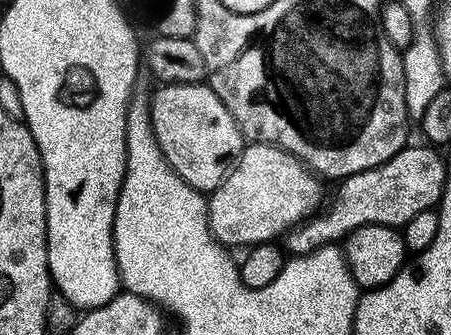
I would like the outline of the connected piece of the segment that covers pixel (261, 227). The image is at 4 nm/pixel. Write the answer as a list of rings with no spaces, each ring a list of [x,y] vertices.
[[[247,143],[221,186],[209,193],[208,231],[223,246],[253,246],[277,241],[307,216],[313,216],[318,211],[324,200],[322,184],[323,181],[305,164],[284,149],[271,144]]]

